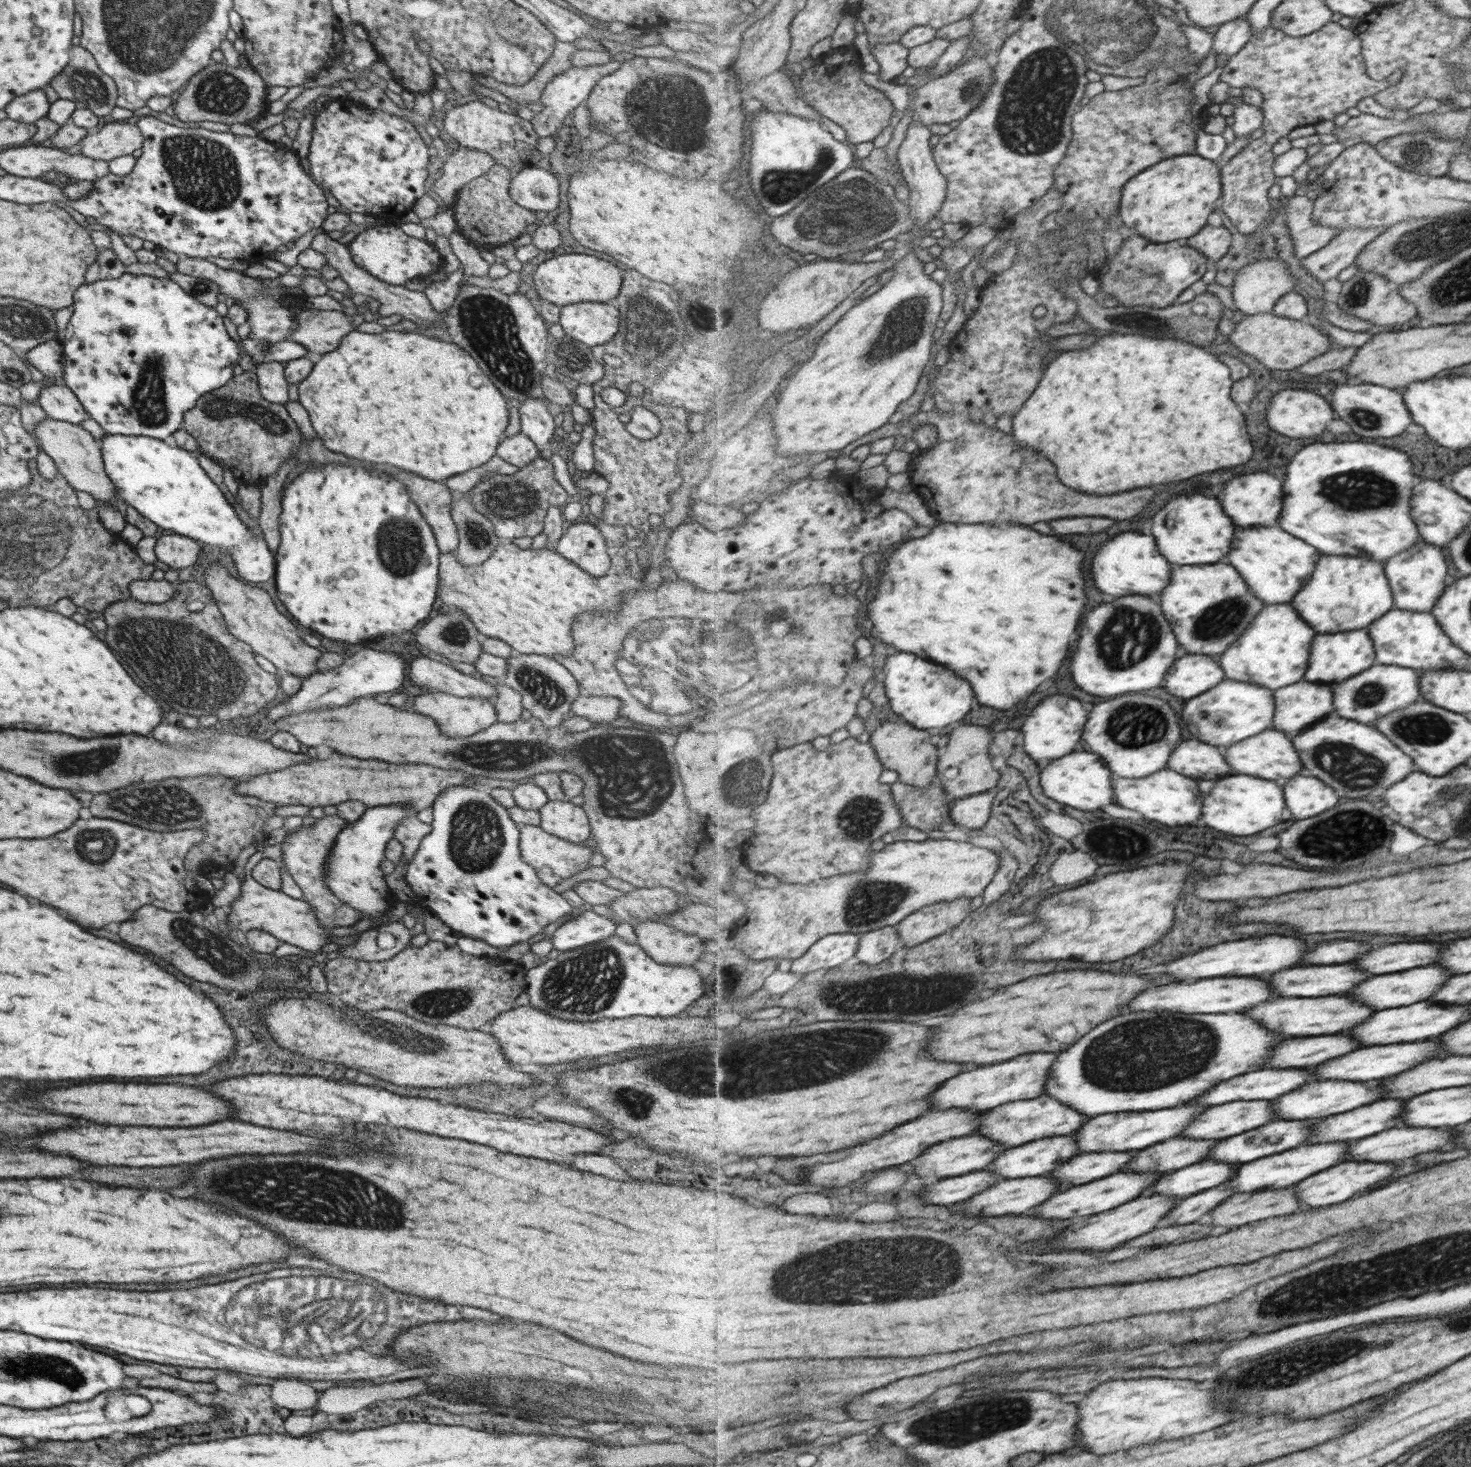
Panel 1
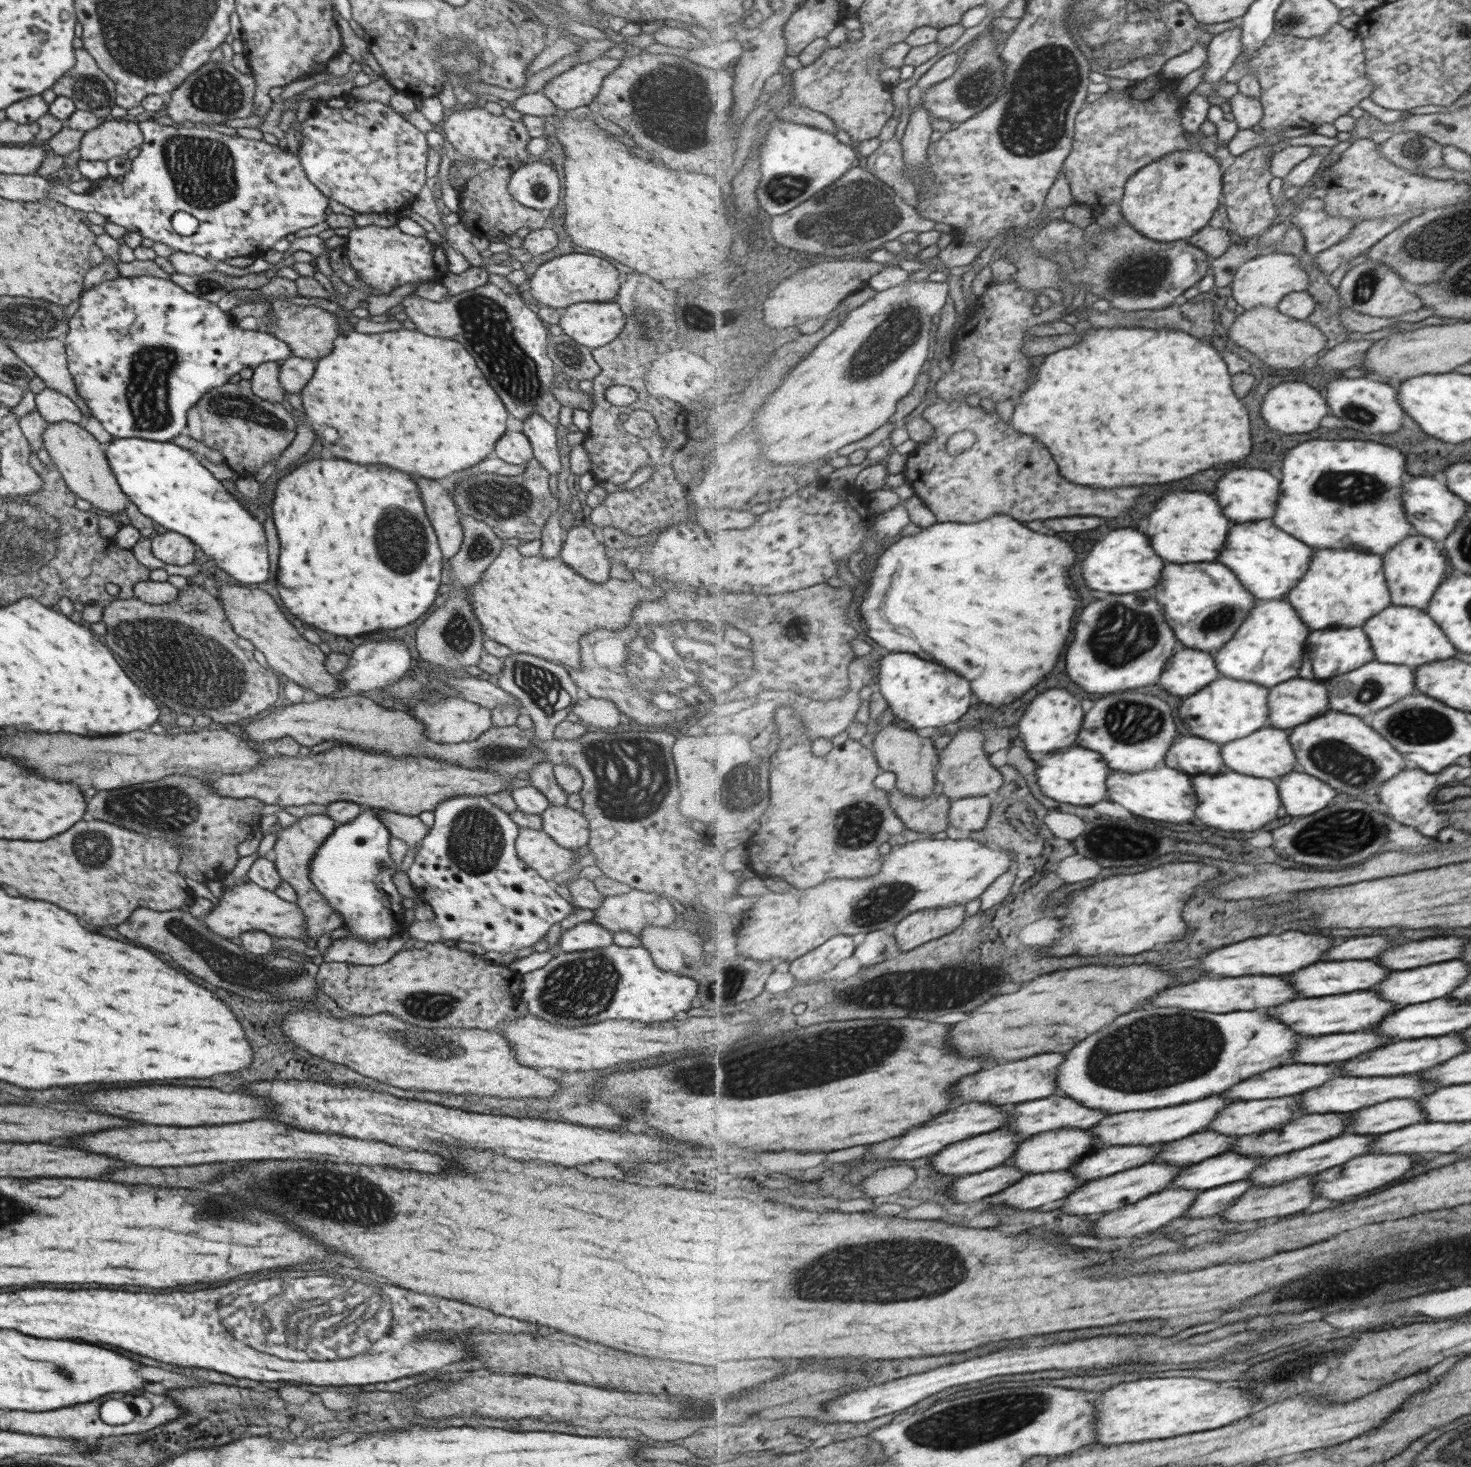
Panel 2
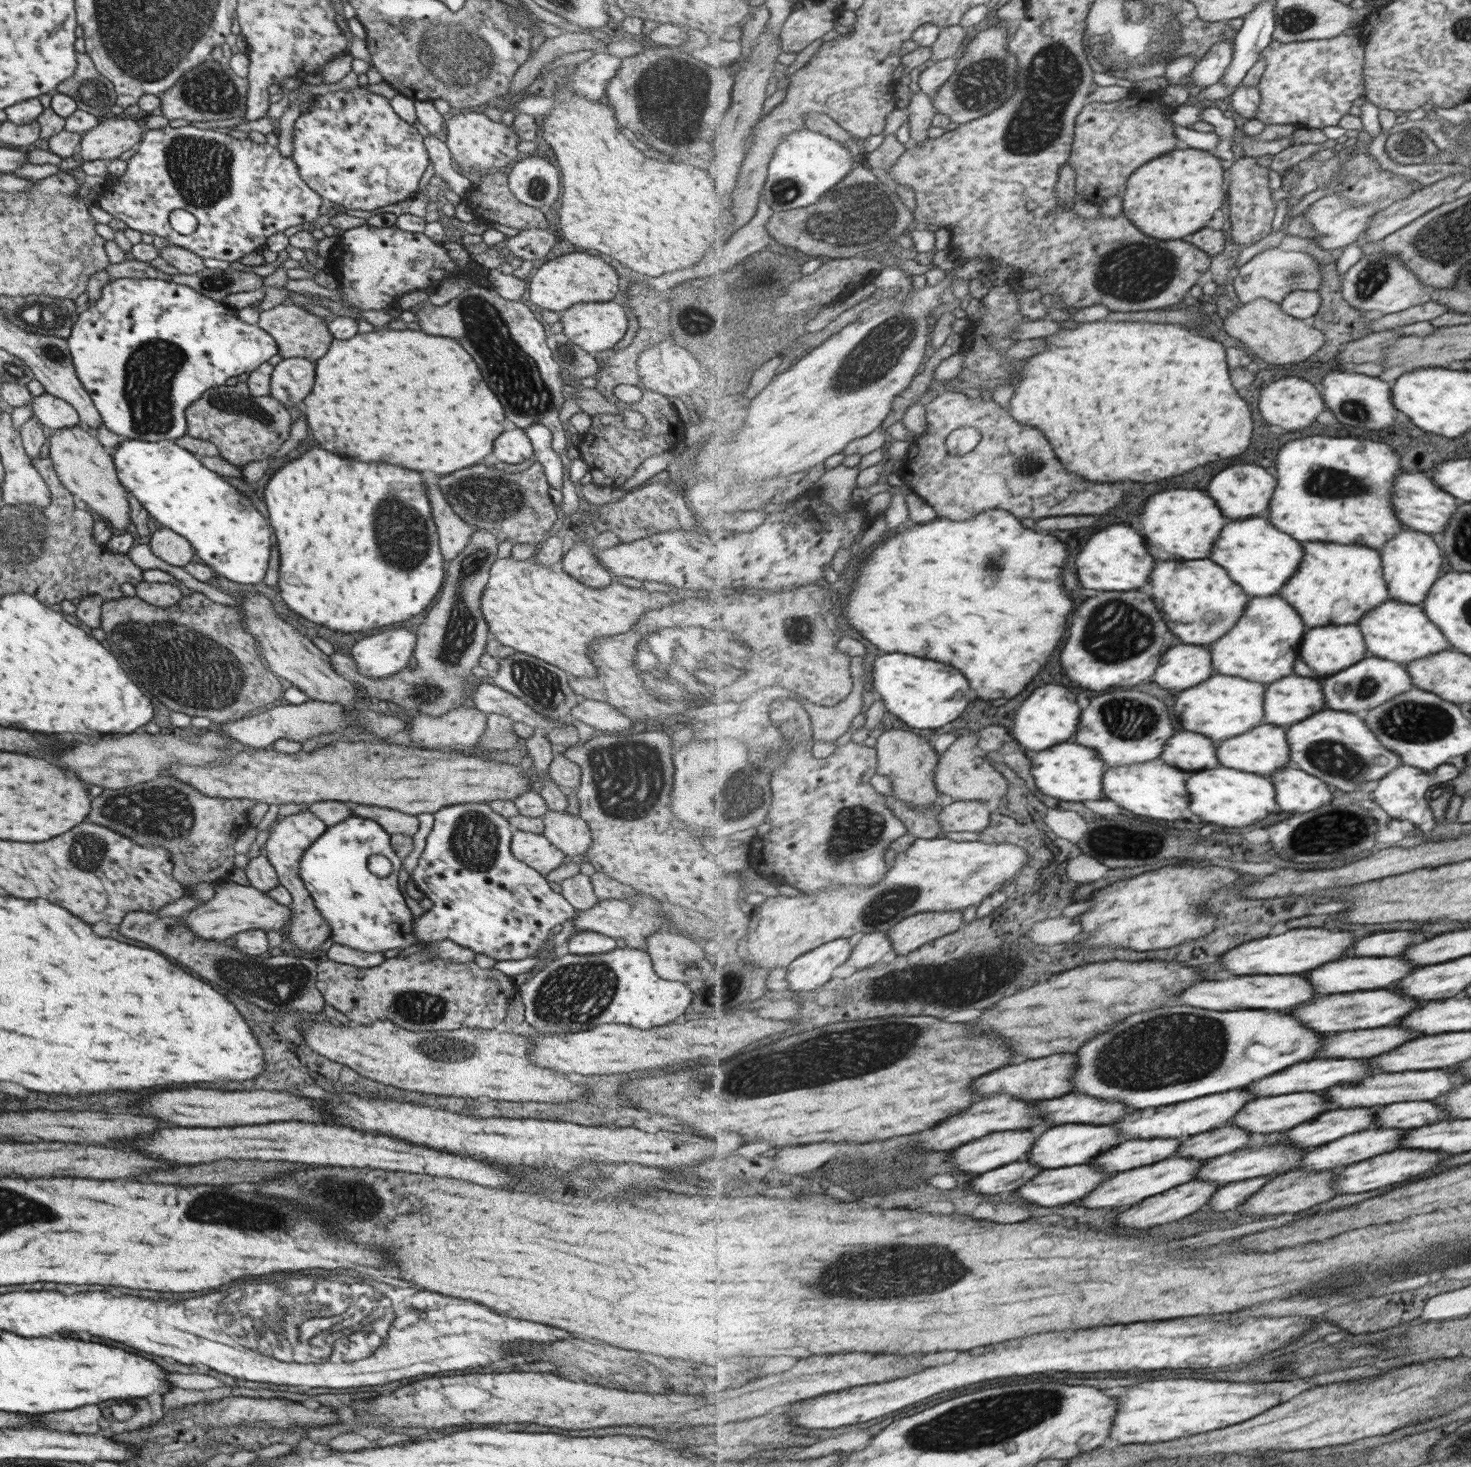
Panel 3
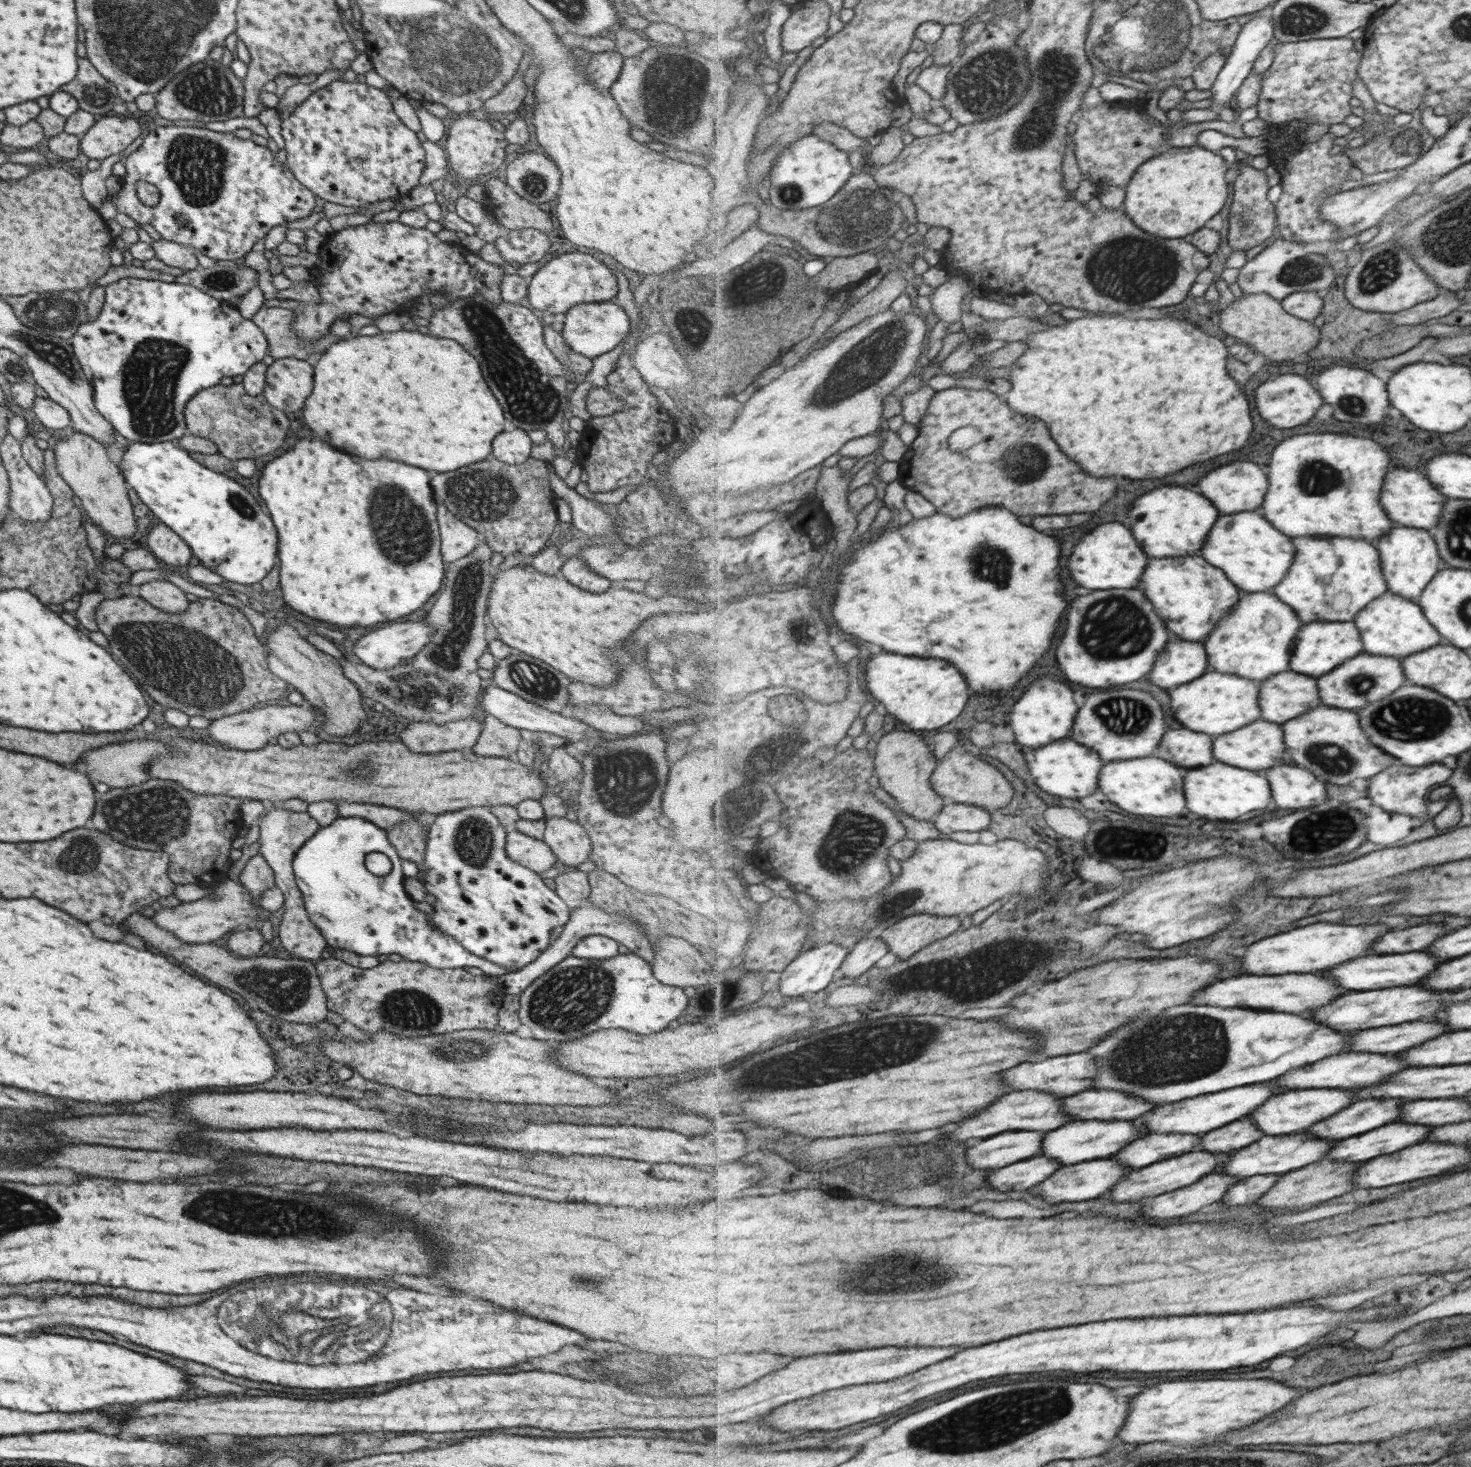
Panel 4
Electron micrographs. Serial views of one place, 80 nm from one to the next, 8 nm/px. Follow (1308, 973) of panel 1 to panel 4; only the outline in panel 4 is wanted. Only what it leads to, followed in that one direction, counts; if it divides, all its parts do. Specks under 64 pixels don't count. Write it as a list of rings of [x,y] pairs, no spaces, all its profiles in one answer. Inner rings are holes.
[[[1407,952],[1407,954],[1391,954],[1391,956],[1365,956],[1357,958],[1353,962],[1345,962],[1345,966],[1339,966],[1335,970],[1325,970],[1323,974],[1329,974],[1329,978],[1337,980],[1339,986],[1347,990],[1381,990],[1391,986],[1407,986],[1415,984],[1419,978],[1423,978],[1427,972],[1431,972],[1441,960],[1433,960],[1427,954],[1421,952]]]

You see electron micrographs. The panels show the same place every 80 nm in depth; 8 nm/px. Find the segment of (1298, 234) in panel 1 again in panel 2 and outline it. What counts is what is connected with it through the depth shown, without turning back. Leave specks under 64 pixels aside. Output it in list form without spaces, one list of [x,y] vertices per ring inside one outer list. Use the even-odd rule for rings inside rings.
[[[1307,198],[1298,204],[1298,211],[1294,217],[1294,223],[1301,229],[1306,242],[1306,251],[1316,255],[1323,252],[1338,242],[1348,237],[1357,226],[1352,218],[1343,218],[1342,216],[1331,216],[1326,211],[1325,198]]]

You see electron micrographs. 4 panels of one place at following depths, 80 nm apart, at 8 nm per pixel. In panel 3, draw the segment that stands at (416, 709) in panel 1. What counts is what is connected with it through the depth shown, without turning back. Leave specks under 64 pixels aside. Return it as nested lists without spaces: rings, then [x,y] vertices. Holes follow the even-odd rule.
[[[455,707],[439,716],[416,714],[407,731],[411,746],[438,750],[474,746],[485,730],[486,715],[475,707]]]

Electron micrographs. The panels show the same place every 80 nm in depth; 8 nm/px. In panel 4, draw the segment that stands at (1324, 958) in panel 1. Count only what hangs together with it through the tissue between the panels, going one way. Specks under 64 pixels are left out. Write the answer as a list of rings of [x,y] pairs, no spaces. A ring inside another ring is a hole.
[[[1423,924],[1423,926],[1413,926],[1407,930],[1399,932],[1389,932],[1381,942],[1373,946],[1375,954],[1403,954],[1403,952],[1415,952],[1423,950],[1425,946],[1431,944],[1437,936],[1445,934],[1443,926],[1439,924]]]

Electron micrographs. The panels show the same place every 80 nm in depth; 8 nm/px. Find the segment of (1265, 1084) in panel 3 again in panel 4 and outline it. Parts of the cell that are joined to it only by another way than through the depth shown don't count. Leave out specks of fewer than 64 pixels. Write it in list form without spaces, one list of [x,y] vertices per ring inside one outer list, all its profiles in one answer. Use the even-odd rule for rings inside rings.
[[[1349,1052],[1339,1054],[1333,1058],[1325,1058],[1323,1061],[1314,1062],[1303,1068],[1293,1069],[1293,1074],[1285,1074],[1277,1080],[1277,1084],[1283,1090],[1295,1090],[1295,1088],[1363,1088],[1383,1082],[1393,1072],[1399,1072],[1405,1068],[1395,1058],[1387,1058],[1381,1054],[1363,1054],[1363,1052]]]

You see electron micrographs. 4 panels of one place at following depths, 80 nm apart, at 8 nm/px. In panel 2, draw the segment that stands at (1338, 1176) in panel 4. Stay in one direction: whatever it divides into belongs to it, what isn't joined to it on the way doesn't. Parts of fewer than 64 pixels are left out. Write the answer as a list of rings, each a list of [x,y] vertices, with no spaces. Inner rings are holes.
[[[1313,1176],[1299,1178],[1285,1182],[1281,1186],[1257,1186],[1249,1189],[1237,1199],[1237,1202],[1223,1211],[1223,1218],[1229,1222],[1253,1222],[1273,1216],[1287,1216],[1297,1214],[1311,1206],[1311,1200],[1315,1200],[1313,1194]]]

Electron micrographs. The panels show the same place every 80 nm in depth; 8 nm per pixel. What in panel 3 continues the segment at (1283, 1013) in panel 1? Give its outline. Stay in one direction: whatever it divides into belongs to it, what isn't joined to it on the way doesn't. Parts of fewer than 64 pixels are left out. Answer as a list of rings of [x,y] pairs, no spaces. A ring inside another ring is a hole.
[[[1365,990],[1365,992],[1345,992],[1345,994],[1323,996],[1313,1002],[1305,1002],[1297,1006],[1291,1014],[1315,1032],[1347,1032],[1347,1030],[1389,1026],[1393,1024],[1393,1020],[1399,1020],[1401,1016],[1405,1016],[1417,1006],[1421,1006],[1421,1002],[1407,996],[1401,998],[1399,994],[1393,994],[1389,990]]]

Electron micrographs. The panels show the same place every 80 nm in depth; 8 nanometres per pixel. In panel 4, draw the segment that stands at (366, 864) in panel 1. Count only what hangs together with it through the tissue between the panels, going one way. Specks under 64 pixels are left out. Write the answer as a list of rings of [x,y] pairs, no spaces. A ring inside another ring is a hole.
[[[337,817],[327,826],[319,827],[317,832],[306,840],[293,855],[292,871],[295,884],[302,894],[306,913],[323,935],[327,945],[333,949],[354,952],[361,956],[379,956],[379,954],[399,954],[403,961],[422,962],[434,969],[459,969],[477,967],[482,974],[498,978],[511,970],[508,967],[494,965],[465,950],[454,938],[437,932],[428,922],[428,914],[413,907],[413,900],[403,891],[399,857],[386,837],[384,829],[375,826],[364,818]],[[367,852],[383,853],[391,861],[391,872],[385,876],[369,874],[364,865]]]

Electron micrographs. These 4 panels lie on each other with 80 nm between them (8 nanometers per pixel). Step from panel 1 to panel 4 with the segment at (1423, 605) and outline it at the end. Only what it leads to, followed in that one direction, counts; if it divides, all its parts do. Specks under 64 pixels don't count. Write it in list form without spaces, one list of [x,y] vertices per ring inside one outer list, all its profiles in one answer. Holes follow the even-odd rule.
[[[1391,528],[1389,534],[1384,534],[1375,542],[1380,555],[1380,569],[1383,571],[1387,591],[1391,594],[1401,595],[1414,603],[1419,600],[1420,594],[1428,586],[1428,582],[1436,576],[1439,557],[1436,544],[1433,544],[1423,529]]]

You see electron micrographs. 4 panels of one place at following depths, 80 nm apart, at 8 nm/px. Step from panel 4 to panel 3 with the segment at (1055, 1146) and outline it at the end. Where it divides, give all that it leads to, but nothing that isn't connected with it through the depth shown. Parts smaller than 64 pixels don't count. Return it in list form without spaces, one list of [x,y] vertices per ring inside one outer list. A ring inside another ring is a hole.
[[[1069,1124],[1069,1126],[1051,1127],[1051,1130],[1047,1130],[1037,1138],[1035,1146],[1031,1148],[1031,1152],[1027,1153],[1027,1158],[1024,1160],[1045,1169],[1083,1165],[1091,1162],[1096,1156],[1119,1146],[1125,1140],[1126,1138],[1118,1131],[1116,1125]]]

